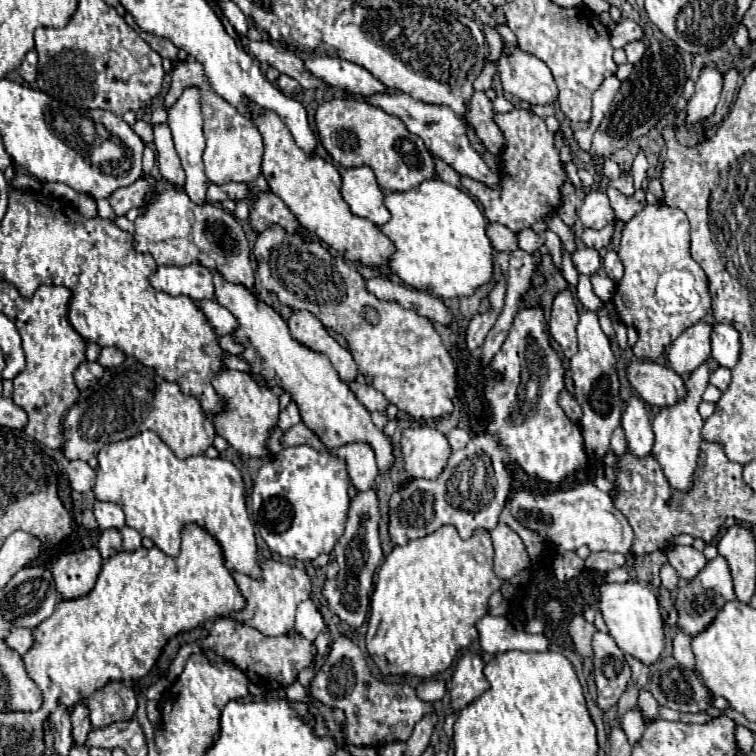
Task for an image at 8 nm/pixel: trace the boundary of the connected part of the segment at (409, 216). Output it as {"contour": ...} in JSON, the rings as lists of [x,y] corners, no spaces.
{"contour":[[[428,179],[410,191],[388,191],[384,203],[392,219],[380,229],[396,245],[390,267],[406,285],[440,299],[462,299],[492,279],[494,249],[486,235],[488,219],[468,193],[440,179]]]}

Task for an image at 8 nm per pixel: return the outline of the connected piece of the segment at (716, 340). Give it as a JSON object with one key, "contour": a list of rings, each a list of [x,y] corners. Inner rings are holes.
{"contour":[[[716,323],[712,331],[712,357],[722,365],[732,369],[740,359],[740,335],[732,325]]]}

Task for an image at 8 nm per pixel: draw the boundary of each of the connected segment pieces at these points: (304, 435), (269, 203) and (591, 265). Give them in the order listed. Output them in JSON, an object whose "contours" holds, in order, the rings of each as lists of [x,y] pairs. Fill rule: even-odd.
{"contours":[[[[304,423],[294,425],[292,429],[288,429],[288,433],[286,433],[286,437],[282,439],[282,443],[284,443],[284,447],[308,445],[308,447],[312,447],[312,449],[320,451],[320,453],[328,453],[328,449],[326,449],[326,447],[324,447],[324,443],[320,441],[320,437],[318,437],[314,431],[310,431]]],[[[272,191],[258,195],[258,199],[256,199],[256,203],[252,205],[252,211],[250,211],[250,223],[258,233],[272,223],[282,225],[284,229],[288,229],[288,233],[300,231],[298,221],[290,213],[290,209]]],[[[578,247],[572,255],[572,261],[574,261],[574,267],[578,273],[584,273],[584,275],[594,275],[600,265],[602,265],[602,257],[596,249],[590,249],[590,247]]]]}

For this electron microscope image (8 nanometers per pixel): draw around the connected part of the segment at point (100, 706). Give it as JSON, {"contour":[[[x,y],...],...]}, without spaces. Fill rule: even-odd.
{"contour":[[[114,681],[107,684],[101,691],[96,691],[92,697],[88,697],[86,705],[90,709],[91,725],[96,729],[134,717],[138,702],[132,688]]]}

